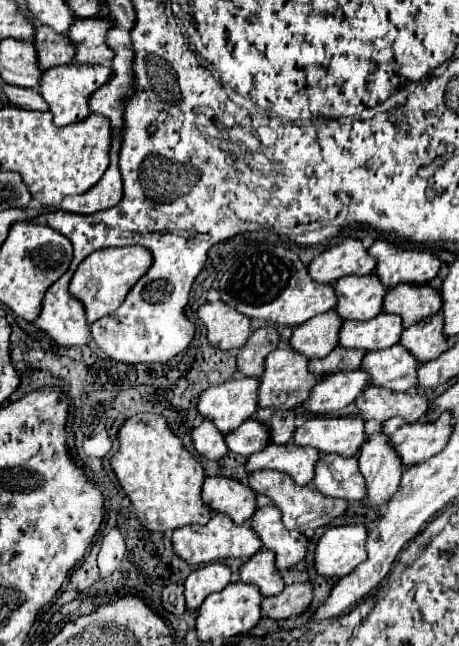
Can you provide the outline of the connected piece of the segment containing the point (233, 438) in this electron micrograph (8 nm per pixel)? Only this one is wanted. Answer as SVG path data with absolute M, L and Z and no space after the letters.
M256 418L246 420L240 428L226 434L226 444L228 444L230 452L240 454L240 456L250 456L254 452L264 450L268 446L268 442L270 442L270 434L268 434L266 426L262 422L258 422Z

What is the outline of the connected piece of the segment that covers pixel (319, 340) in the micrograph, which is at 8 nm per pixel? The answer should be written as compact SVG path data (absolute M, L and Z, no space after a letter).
M334 310L318 314L294 328L290 346L308 358L322 358L338 346L342 324L344 320L338 320L338 312Z

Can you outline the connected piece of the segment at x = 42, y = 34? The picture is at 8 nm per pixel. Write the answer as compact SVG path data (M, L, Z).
M38 26L34 46L42 70L74 62L74 46L70 44L70 38L66 34L54 32L50 26Z

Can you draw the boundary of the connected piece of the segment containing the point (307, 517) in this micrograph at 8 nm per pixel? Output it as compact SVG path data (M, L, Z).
M276 470L250 472L248 484L250 484L250 488L254 492L266 494L282 510L282 520L284 520L284 526L288 530L300 530L300 532L304 532L306 528L316 530L320 526L330 524L338 516L342 516L346 512L346 508L348 508L348 502L346 500L322 496L322 492L318 492L314 486L310 486L310 484L308 486L300 486L290 476L286 476L284 472L276 472Z

